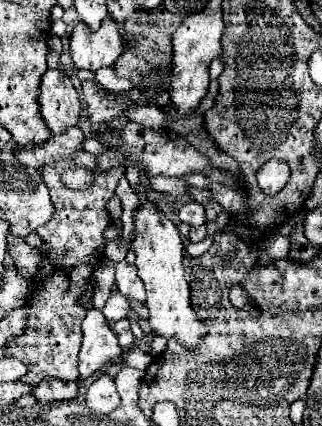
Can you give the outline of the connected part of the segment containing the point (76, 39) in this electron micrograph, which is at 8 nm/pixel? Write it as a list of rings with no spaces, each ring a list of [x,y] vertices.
[[[107,16],[97,32],[89,32],[89,28],[79,22],[73,26],[69,46],[77,68],[87,68],[91,72],[107,66],[111,68],[123,54],[121,26],[113,24],[113,20]]]

